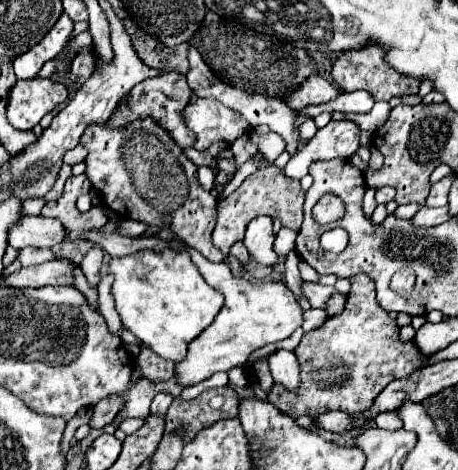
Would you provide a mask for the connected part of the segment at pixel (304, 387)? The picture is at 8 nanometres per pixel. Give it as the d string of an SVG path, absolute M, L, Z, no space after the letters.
M356 274L350 284L344 312L328 318L320 328L306 332L294 350L300 364L298 390L288 392L282 384L274 382L272 392L268 392L268 400L292 418L330 410L358 414L372 406L386 384L398 378L408 378L428 360L428 356L416 348L414 340L400 340L400 326L380 308L374 282L366 274Z

